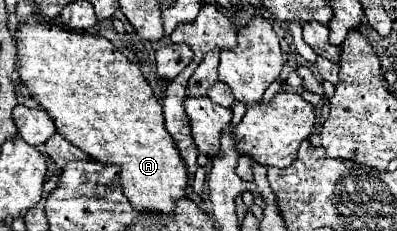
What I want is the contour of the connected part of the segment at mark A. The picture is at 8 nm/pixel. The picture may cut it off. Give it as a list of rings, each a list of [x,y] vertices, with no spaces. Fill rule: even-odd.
[[[31,17],[27,25],[17,29],[17,71],[29,93],[43,105],[57,125],[57,131],[63,137],[83,149],[89,157],[99,163],[115,163],[121,167],[119,177],[125,197],[137,209],[151,209],[163,215],[173,213],[175,203],[187,195],[191,185],[187,165],[179,155],[175,141],[163,125],[161,101],[155,99],[153,89],[145,81],[143,73],[135,63],[131,63],[121,51],[113,47],[111,41],[99,35],[77,35],[69,33],[63,27],[57,27],[53,21],[41,21]]]

